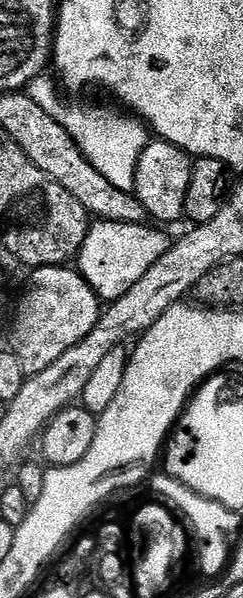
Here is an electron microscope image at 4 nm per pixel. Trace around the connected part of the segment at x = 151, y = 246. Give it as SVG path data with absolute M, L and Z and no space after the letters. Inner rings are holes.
M94 222L77 256L77 269L100 300L117 301L169 250L171 239L150 224Z

